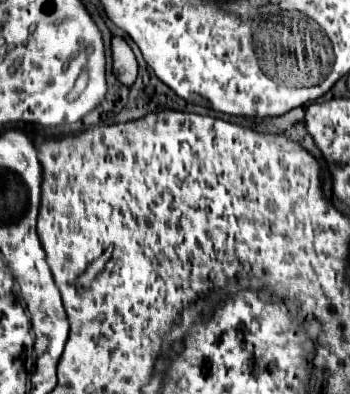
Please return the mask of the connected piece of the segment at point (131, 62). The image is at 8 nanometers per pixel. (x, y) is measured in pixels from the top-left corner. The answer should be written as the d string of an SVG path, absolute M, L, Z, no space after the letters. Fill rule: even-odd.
M113 38L111 40L111 52L113 52L113 74L115 78L125 84L131 86L137 78L137 60L133 50L129 48L129 44L123 38Z

